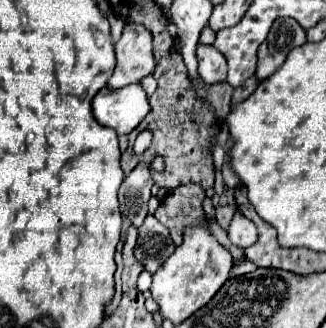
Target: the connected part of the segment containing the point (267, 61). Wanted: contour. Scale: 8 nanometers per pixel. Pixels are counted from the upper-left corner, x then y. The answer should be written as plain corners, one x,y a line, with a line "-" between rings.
290,17
276,19
268,37
264,39
264,43
258,49
256,77
260,81
270,77
274,71
278,71
282,67
288,53
302,43
306,43
306,31
302,29
302,25
298,25
298,21
294,21

